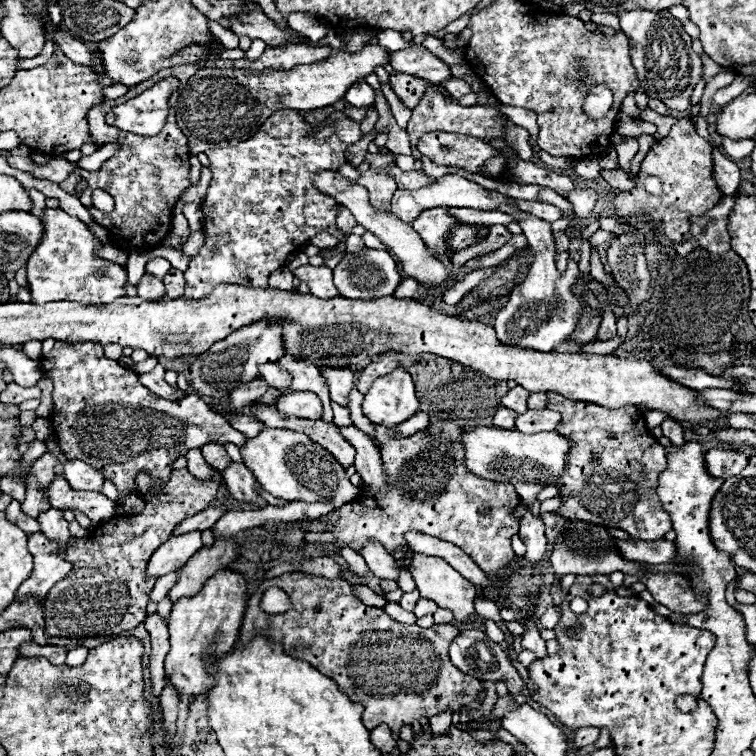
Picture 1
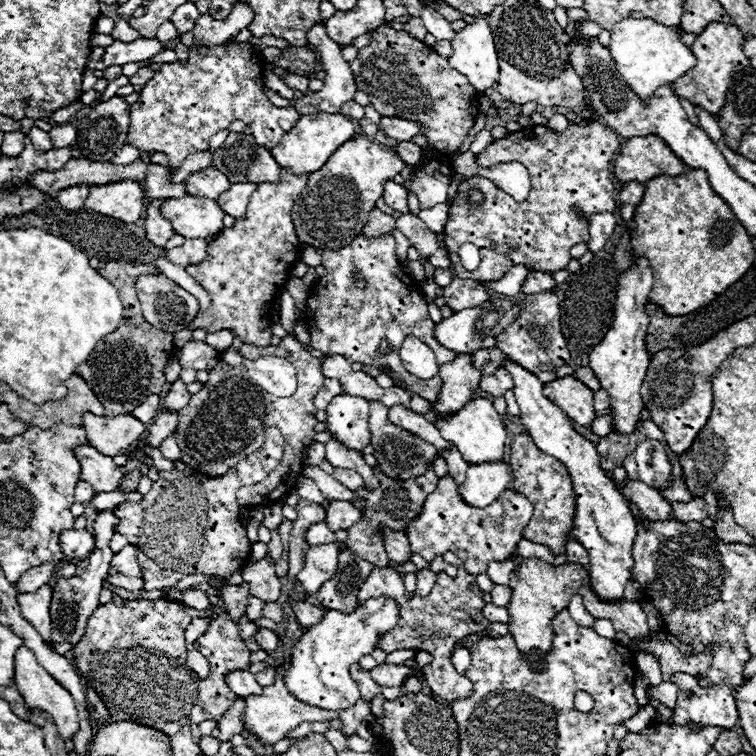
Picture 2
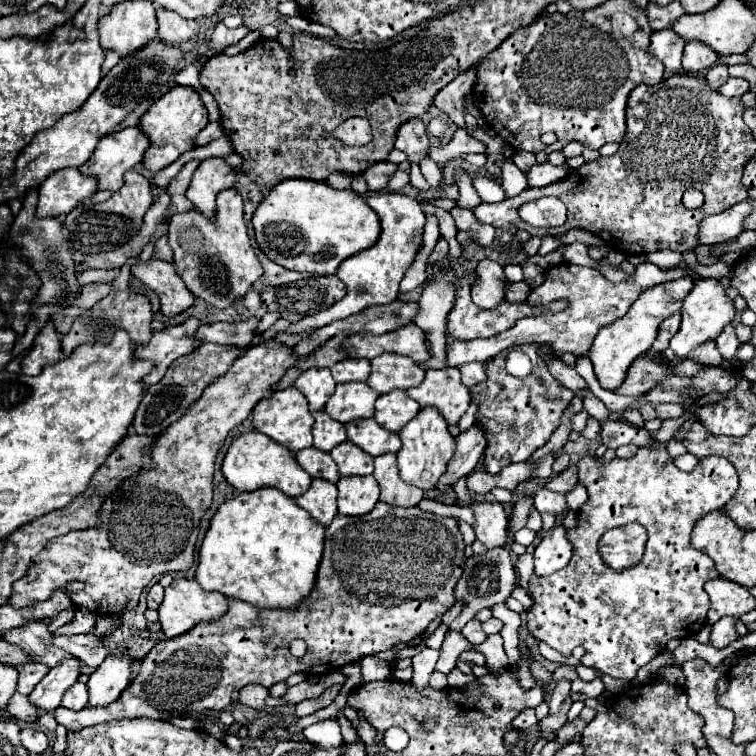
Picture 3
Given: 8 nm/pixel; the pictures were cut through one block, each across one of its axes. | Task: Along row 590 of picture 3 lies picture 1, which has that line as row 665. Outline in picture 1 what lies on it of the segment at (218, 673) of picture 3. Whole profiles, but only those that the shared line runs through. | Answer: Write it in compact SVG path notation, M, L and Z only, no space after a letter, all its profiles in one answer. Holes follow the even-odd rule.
M288 572L288 574L276 576L276 578L264 580L248 600L238 642L240 642L240 646L250 644L260 634L264 638L280 644L284 648L284 652L290 654L292 658L312 664L324 676L332 678L338 684L338 688L352 702L362 704L364 706L362 722L368 728L376 728L376 724L388 724L392 728L392 732L400 732L400 728L404 724L414 724L422 716L432 718L438 712L444 712L448 708L452 712L456 712L460 706L470 704L476 698L476 694L482 690L480 680L460 672L448 658L448 646L458 636L456 626L434 624L432 628L420 628L418 624L396 622L382 608L362 604L356 598L352 586L342 578L328 580L328 578L312 576L306 572ZM270 586L278 586L288 594L288 598L292 602L290 610L286 610L282 614L266 614L260 608L262 594Z

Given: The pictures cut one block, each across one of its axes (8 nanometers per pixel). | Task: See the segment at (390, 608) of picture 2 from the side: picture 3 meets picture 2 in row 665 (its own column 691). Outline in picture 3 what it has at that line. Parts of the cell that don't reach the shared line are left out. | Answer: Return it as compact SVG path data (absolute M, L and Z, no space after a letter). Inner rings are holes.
M704 278L694 284L692 292L684 299L681 308L680 330L672 336L670 348L676 352L678 358L686 358L688 352L692 352L702 342L714 340L722 332L722 328L734 320L734 316L736 316L734 302L726 296L726 290L714 278Z

